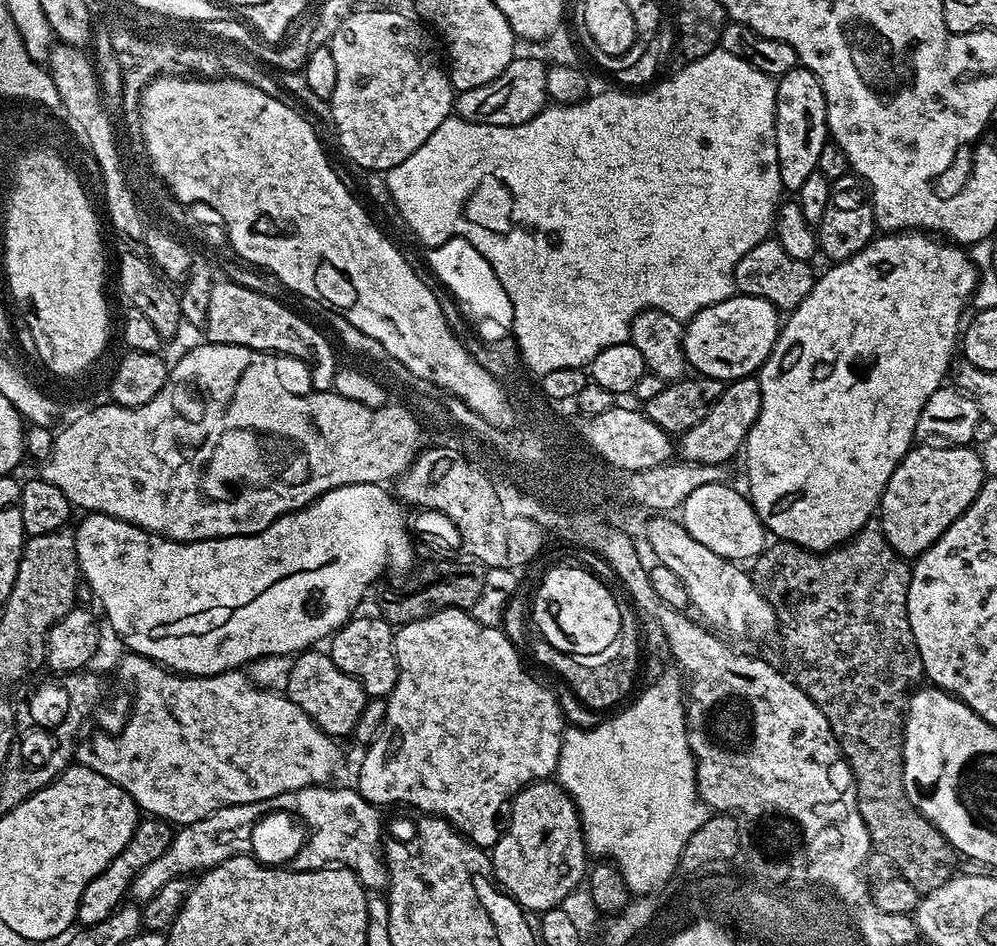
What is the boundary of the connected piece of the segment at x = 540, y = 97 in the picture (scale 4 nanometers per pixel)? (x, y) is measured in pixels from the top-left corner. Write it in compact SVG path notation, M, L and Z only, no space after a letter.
M520 56L508 63L506 70L498 74L487 86L477 86L472 90L459 93L454 100L454 112L462 120L469 120L471 124L493 124L494 126L514 126L527 120L533 120L538 113L543 112L549 103L550 89L547 86L547 67L545 62L535 60L532 56Z

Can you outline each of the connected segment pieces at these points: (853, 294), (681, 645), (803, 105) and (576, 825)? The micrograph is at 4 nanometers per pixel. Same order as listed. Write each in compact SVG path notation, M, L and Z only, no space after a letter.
M908 230L899 234L877 235L872 243L866 245L858 254L848 260L833 263L831 267L829 272L824 272L821 276L819 273L810 294L783 321L780 337L774 342L774 350L760 367L758 379L762 390L762 406L742 449L744 468L748 471L746 495L765 529L771 535L773 532L777 541L796 544L808 552L818 553L830 552L848 543L857 532L866 527L871 516L873 519L877 515L880 499L886 490L886 482L890 482L890 474L894 474L902 458L914 447L918 414L922 414L926 398L930 398L934 390L942 387L947 372L949 375L950 365L953 363L952 351L955 348L957 351L958 337L962 332L960 315L964 312L964 303L969 303L978 281L977 269L963 247L928 234L913 234Z
M668 604L664 608L656 608L656 616L664 616L664 624L660 628L664 631L671 659L676 659L677 666L681 668L679 671L686 677L684 721L688 731L688 745L696 759L698 791L705 805L717 813L724 807L737 807L741 810L743 807L761 808L774 804L788 808L790 794L790 804L802 802L802 798L806 798L804 806L798 808L804 808L802 820L812 820L807 824L808 827L840 828L840 824L862 822L862 814L855 799L840 789L834 768L814 770L822 774L822 782L814 782L812 786L812 766L834 766L834 752L832 756L828 749L828 744L833 743L832 731L828 728L828 719L818 710L816 703L801 690L799 684L789 677L788 681L774 665L767 664L756 656L743 656L742 653L727 648L718 637L711 636L712 632L703 623L695 624L690 617L684 615L688 614Z
M806 67L791 68L776 80L776 149L780 182L787 191L799 193L802 182L817 171L818 154L829 140L828 107L818 78Z
M537 782L527 784L514 797L511 812L512 821L507 821L500 841L490 852L497 885L532 914L563 905L579 884L581 887L590 864L576 804L559 783Z

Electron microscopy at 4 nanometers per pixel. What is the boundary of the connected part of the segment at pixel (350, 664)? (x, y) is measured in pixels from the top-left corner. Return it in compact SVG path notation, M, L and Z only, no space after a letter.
M353 615L347 624L332 633L326 651L338 670L350 674L350 678L354 678L362 686L365 697L386 698L394 690L400 673L396 661L396 634L393 625L383 616L360 615Z

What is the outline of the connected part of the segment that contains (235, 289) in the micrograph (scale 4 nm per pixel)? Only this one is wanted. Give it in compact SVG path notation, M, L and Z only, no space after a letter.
M224 278L224 281L213 283L212 293L210 294L210 314L206 325L207 343L209 344L233 344L234 346L246 346L259 352L277 354L281 352L284 356L297 356L300 360L305 360L312 367L311 387L318 392L333 391L335 376L338 371L336 356L332 353L332 348L328 345L328 340L311 324L308 320L303 320L296 312L291 312L275 296L264 296L262 293L256 293L246 286L238 285L235 281Z

